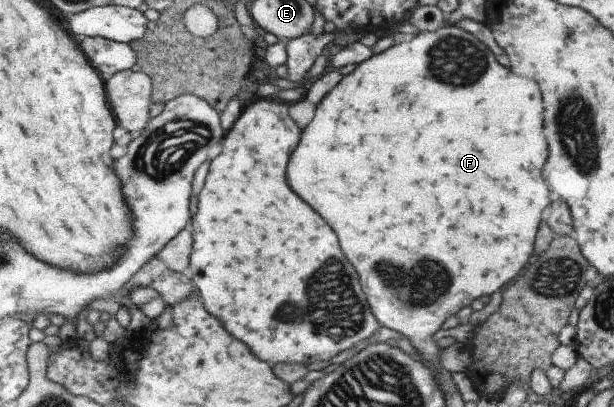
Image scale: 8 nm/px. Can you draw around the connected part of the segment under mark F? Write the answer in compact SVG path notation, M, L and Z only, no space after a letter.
M445 24L436 31L422 31L421 34L416 35L410 42L396 44L391 48L385 50L380 54L373 55L369 60L362 62L355 70L344 76L344 79L330 92L320 105L316 106L315 117L303 130L301 142L296 148L296 154L292 154L291 162L288 164L288 184L292 186L292 190L304 198L314 210L318 210L318 214L322 214L322 218L340 234L340 244L344 246L344 254L348 254L348 260L356 266L362 282L364 282L364 290L368 294L368 301L372 304L373 314L379 320L382 327L393 329L394 331L402 334L411 342L426 349L432 346L432 336L440 330L440 324L444 324L450 316L458 314L465 306L470 306L476 298L486 296L486 294L494 294L496 290L503 290L509 284L513 283L518 276L522 273L522 268L526 264L526 260L532 254L532 242L534 234L539 230L540 214L544 210L544 206L548 206L548 188L544 186L542 178L540 178L540 168L546 160L546 140L542 136L542 104L540 104L540 92L538 86L532 80L526 80L525 77L515 74L514 71L504 67L498 62L497 57L488 48L486 43L482 43L474 34L471 34L465 29L458 28L458 26Z

